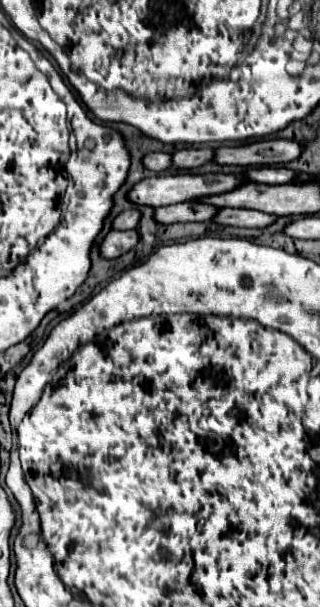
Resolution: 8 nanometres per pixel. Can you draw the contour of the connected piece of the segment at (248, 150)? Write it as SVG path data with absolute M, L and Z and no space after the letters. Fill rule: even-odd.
M270 139L254 141L236 147L216 149L214 163L220 165L282 165L298 159L304 151L304 145L294 139Z

